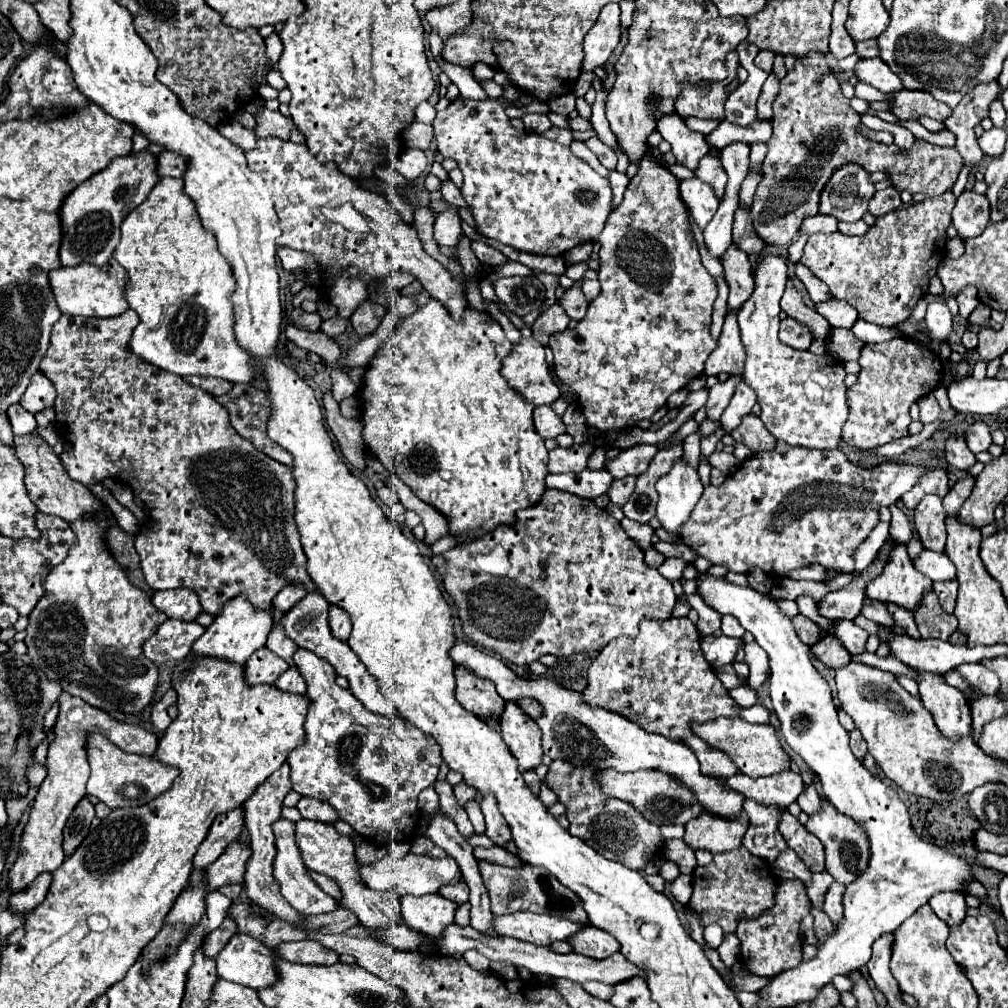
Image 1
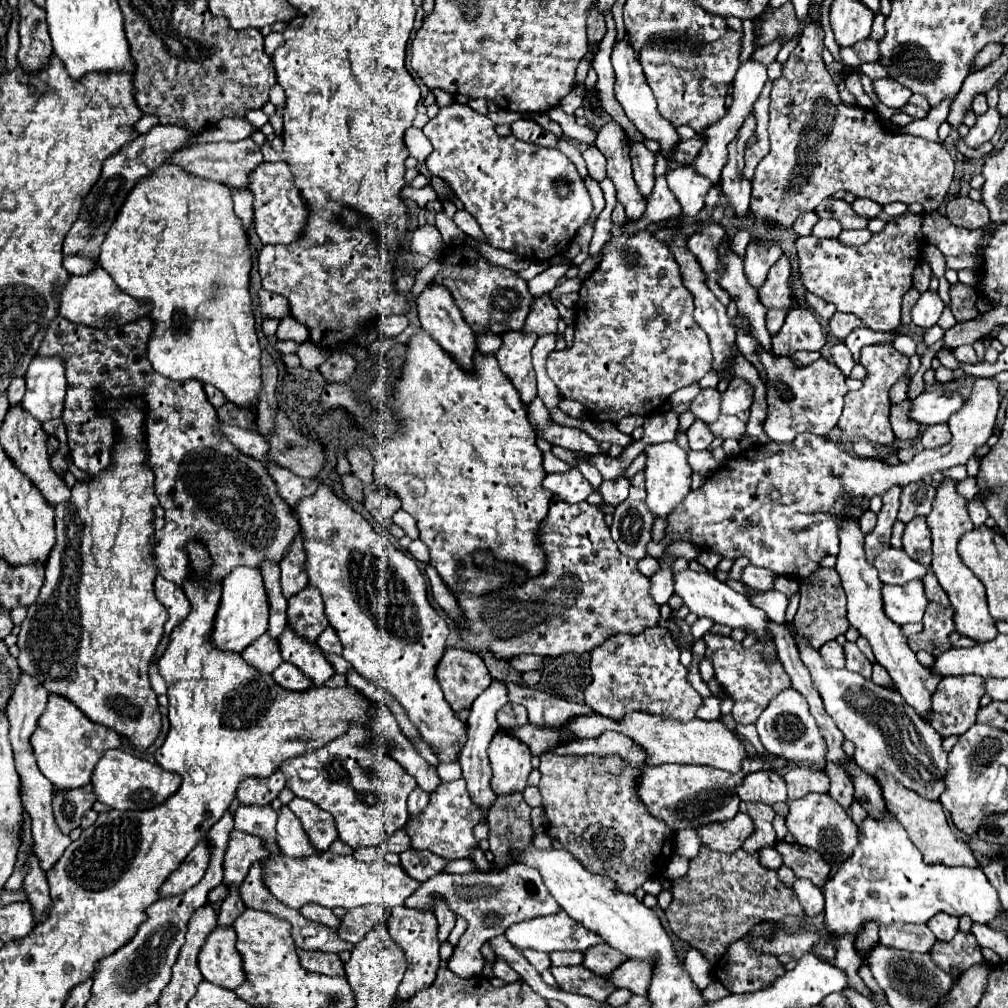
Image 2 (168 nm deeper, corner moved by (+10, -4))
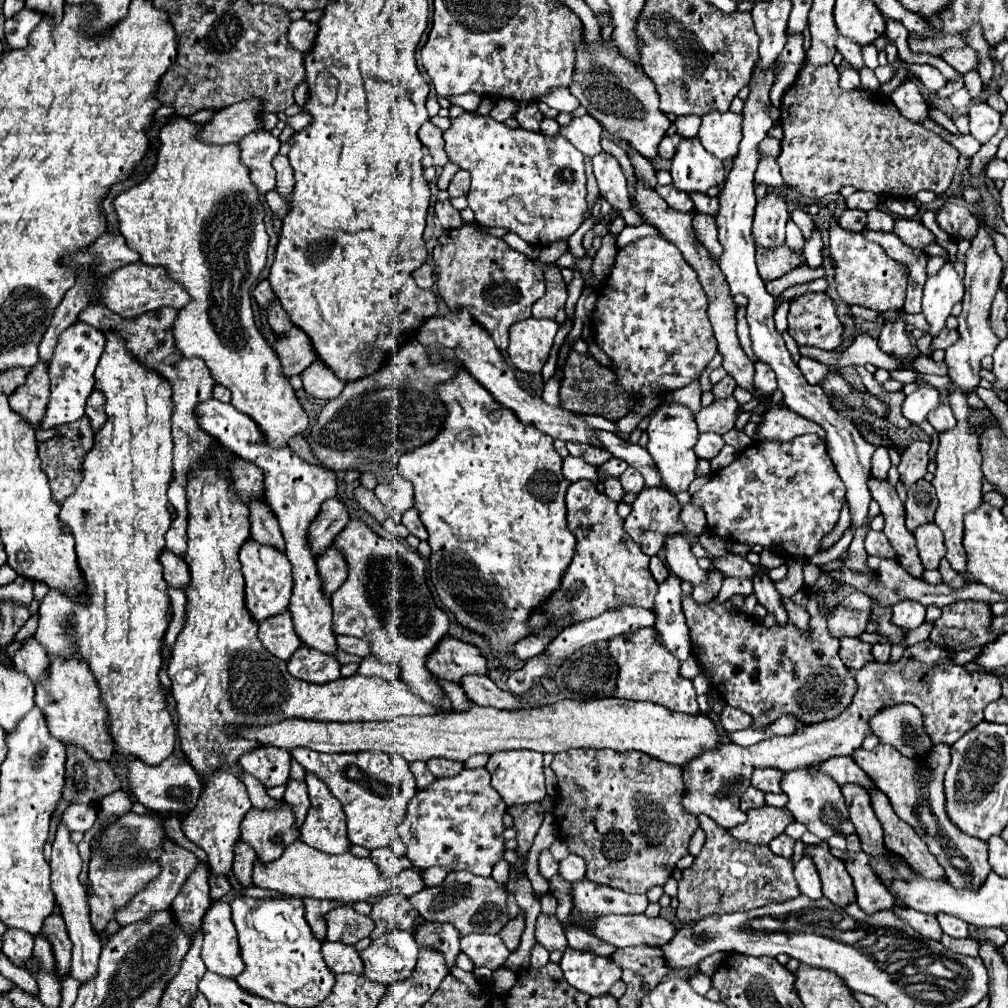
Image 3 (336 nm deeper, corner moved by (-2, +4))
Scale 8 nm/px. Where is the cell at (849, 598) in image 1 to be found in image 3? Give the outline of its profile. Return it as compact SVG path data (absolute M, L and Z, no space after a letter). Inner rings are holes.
M913 442L901 454L901 464L897 466L897 470L901 474L901 484L905 488L913 486L917 480L921 480L927 474L927 464L929 464L927 450L929 442Z

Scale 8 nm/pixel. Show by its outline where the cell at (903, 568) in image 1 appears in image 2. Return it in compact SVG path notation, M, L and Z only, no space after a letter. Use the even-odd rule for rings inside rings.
M909 582L905 586L883 584L885 614L895 624L903 626L909 622L921 622L927 608L927 598L923 592L923 582Z

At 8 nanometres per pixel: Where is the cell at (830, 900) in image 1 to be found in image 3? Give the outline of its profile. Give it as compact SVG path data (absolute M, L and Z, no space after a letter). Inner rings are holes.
M803 856L795 864L795 880L799 884L801 894L809 896L811 900L819 900L823 896L823 892L821 892L821 878L817 876L815 864L807 856Z

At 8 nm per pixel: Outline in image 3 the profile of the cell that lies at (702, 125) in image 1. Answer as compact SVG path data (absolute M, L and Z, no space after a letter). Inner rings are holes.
M697 115L678 116L674 121L677 133L685 138L691 138L698 134L701 125L701 117Z

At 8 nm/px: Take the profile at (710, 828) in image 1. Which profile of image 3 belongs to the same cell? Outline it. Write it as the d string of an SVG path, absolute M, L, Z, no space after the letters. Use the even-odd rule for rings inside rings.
M753 808L747 810L747 822L729 828L729 834L741 842L751 844L769 844L775 836L783 834L785 826L793 822L793 816L787 808Z

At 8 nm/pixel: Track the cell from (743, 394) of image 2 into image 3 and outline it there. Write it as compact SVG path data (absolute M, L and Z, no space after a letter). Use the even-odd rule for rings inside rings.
M761 362L755 364L755 376L753 376L753 382L755 382L755 390L761 392L761 394L773 394L775 388L777 388L775 372L773 372L767 364L761 364Z

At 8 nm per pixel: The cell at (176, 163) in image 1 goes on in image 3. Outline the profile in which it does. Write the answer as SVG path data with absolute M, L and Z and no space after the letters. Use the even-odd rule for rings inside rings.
M253 132L253 136L245 136L241 144L241 162L249 168L249 178L257 186L259 194L265 194L275 188L275 170L271 166L273 156L279 152L279 140L267 132Z

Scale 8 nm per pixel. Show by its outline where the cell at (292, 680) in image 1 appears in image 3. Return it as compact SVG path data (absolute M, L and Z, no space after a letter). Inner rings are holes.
M299 646L297 652L287 662L289 672L305 682L331 682L339 678L341 664L323 652L311 650L307 646Z

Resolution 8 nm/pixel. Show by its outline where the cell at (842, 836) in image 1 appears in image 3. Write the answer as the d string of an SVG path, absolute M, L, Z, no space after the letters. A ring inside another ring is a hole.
M807 768L795 770L795 772L787 772L783 782L781 782L783 792L789 796L787 802L787 810L793 814L793 818L801 824L807 826L807 830L811 834L815 834L821 840L829 840L831 836L849 836L855 834L853 822L849 820L849 810L845 804L845 798L841 794L839 784L825 776L825 774L809 774Z

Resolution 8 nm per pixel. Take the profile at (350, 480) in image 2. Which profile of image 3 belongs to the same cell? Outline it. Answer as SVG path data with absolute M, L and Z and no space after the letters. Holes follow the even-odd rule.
M357 486L357 488L355 488L355 498L357 498L357 502L359 502L377 522L385 522L385 520L387 520L387 514L385 514L385 510L383 510L383 504L379 502L379 498L375 496L373 490L367 490L367 488L363 488L363 486Z

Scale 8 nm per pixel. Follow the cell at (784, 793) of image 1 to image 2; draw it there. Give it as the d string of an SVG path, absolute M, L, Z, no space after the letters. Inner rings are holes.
M761 770L761 772L749 774L745 782L737 786L737 796L747 802L763 802L771 806L775 802L787 800L787 788L781 774Z

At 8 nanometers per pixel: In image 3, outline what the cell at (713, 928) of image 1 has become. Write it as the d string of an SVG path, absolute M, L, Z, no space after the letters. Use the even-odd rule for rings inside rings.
M693 972L689 978L689 984L691 984L691 988L697 992L697 994L705 994L709 988L711 988L711 978L709 976L705 976L703 972Z

